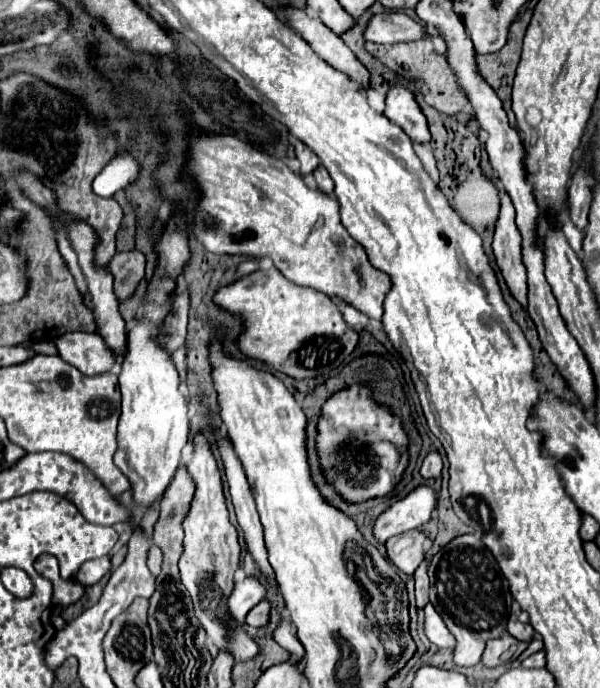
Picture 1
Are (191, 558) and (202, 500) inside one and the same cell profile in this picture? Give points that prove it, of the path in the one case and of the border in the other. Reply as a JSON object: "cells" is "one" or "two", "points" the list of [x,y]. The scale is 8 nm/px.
{"cells":"one","points":[[196,529]]}

